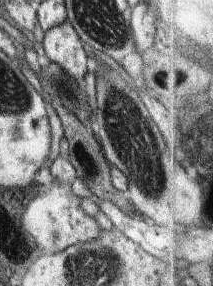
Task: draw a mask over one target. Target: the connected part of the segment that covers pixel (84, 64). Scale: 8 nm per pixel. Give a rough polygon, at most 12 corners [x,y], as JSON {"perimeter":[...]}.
{"perimeter":[[68,19],[47,29],[46,60],[75,81],[90,61]]}

